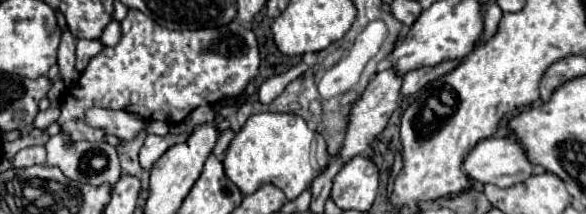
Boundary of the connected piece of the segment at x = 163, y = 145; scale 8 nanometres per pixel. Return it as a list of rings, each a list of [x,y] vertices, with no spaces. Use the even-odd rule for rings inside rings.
[[[181,133],[181,135],[147,135],[145,139],[145,145],[139,153],[139,161],[141,161],[141,167],[145,167],[147,171],[153,167],[153,163],[175,143],[183,143],[185,139],[189,137],[189,133]]]

